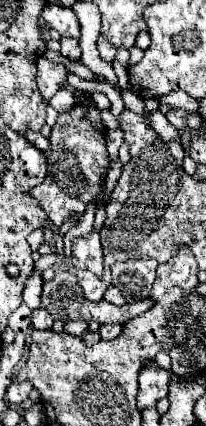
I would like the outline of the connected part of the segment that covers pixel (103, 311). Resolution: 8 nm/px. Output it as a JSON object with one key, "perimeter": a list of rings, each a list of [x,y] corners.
{"perimeter":[[[59,270],[59,272],[55,272],[55,278],[53,278],[53,280],[49,280],[49,282],[43,284],[41,306],[53,316],[53,320],[61,320],[63,324],[75,322],[75,320],[85,320],[85,322],[97,320],[99,324],[111,324],[111,322],[125,324],[127,320],[143,314],[145,310],[149,310],[149,308],[153,306],[151,298],[137,300],[137,302],[129,302],[129,304],[123,304],[123,306],[113,306],[113,304],[109,304],[109,302],[105,302],[105,300],[101,300],[101,302],[95,304],[95,302],[89,302],[89,300],[83,296],[81,288],[75,288],[75,286],[79,286],[79,282],[77,282],[77,278],[75,278],[75,274],[73,274],[71,270]]]}

